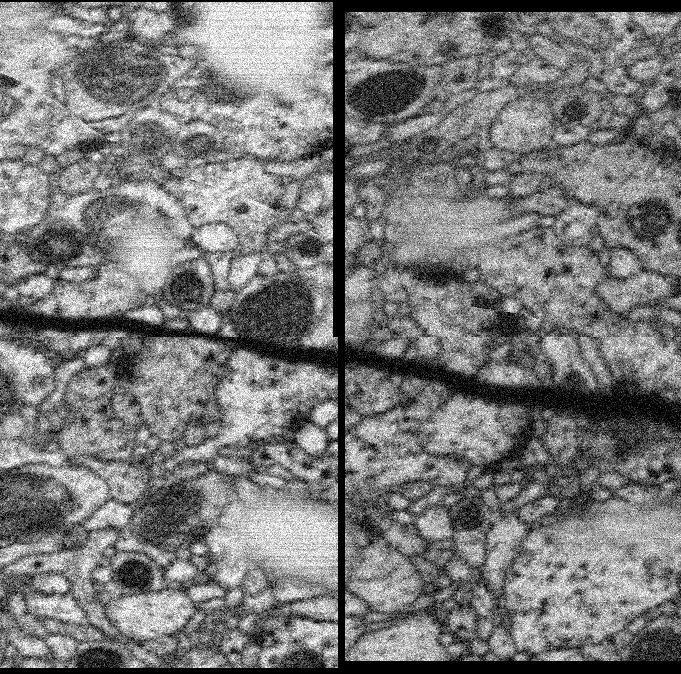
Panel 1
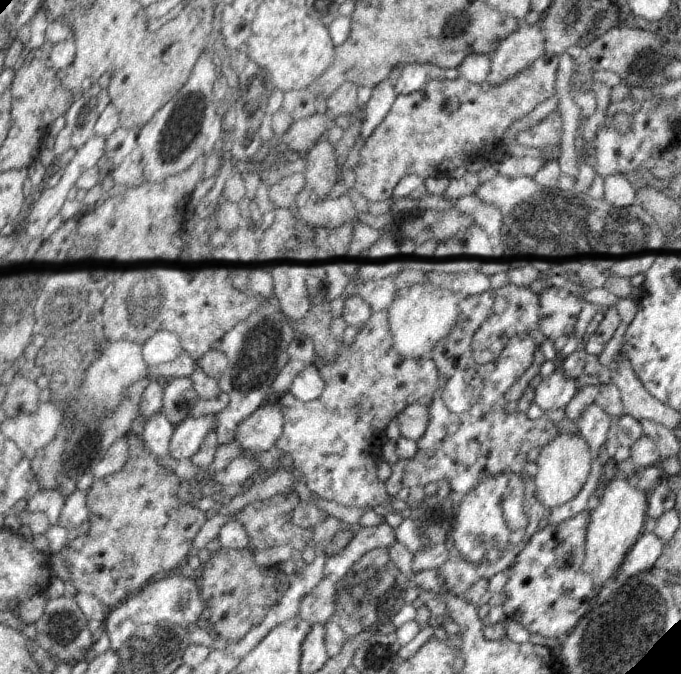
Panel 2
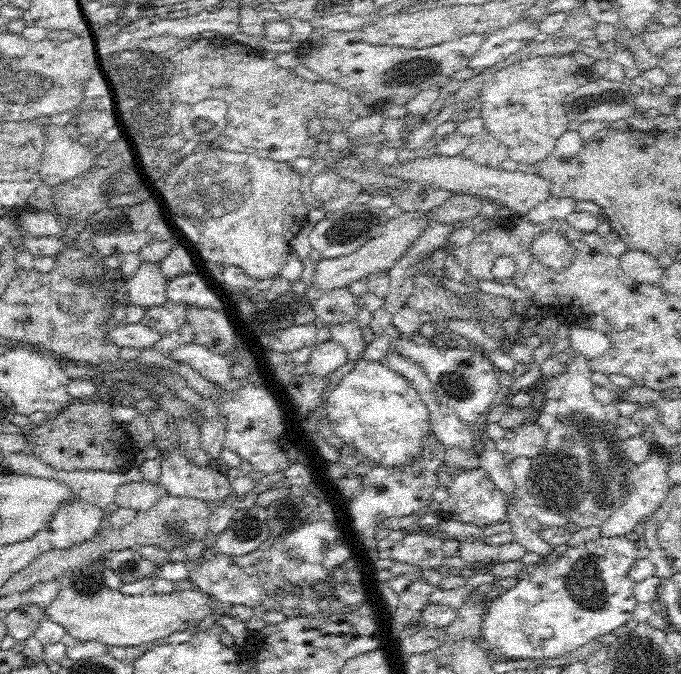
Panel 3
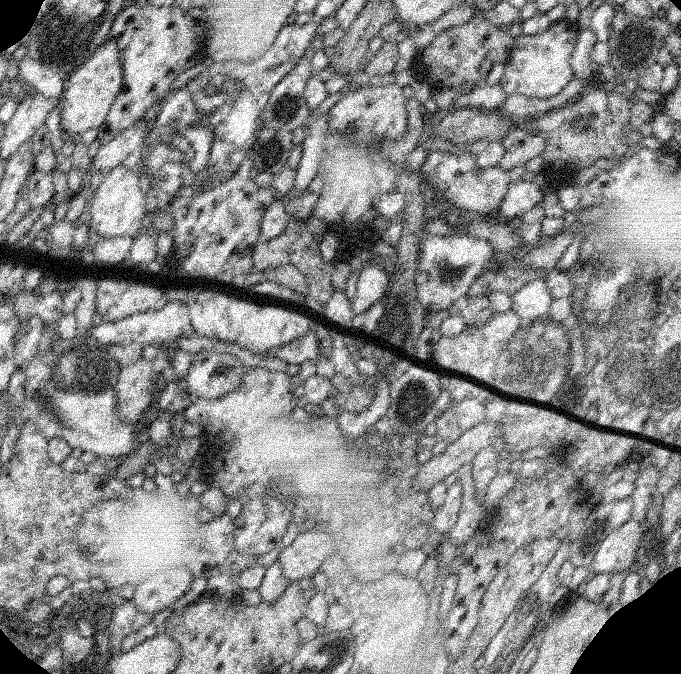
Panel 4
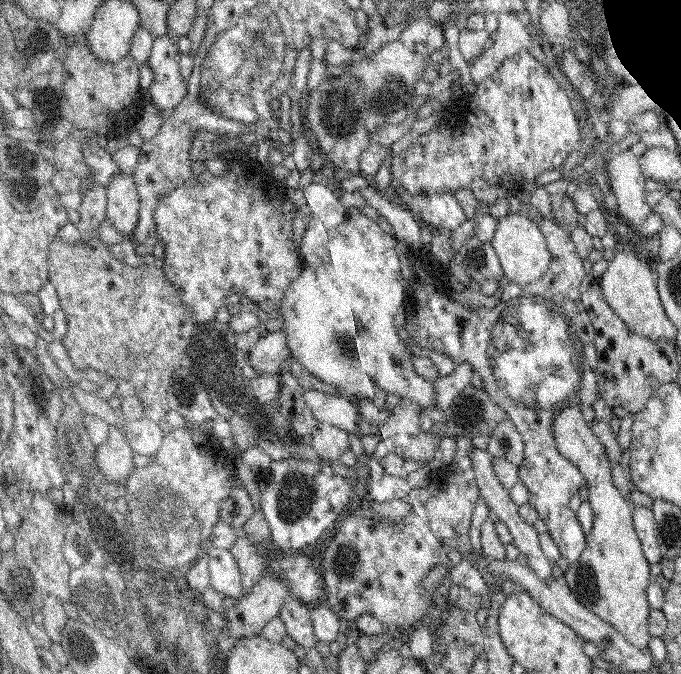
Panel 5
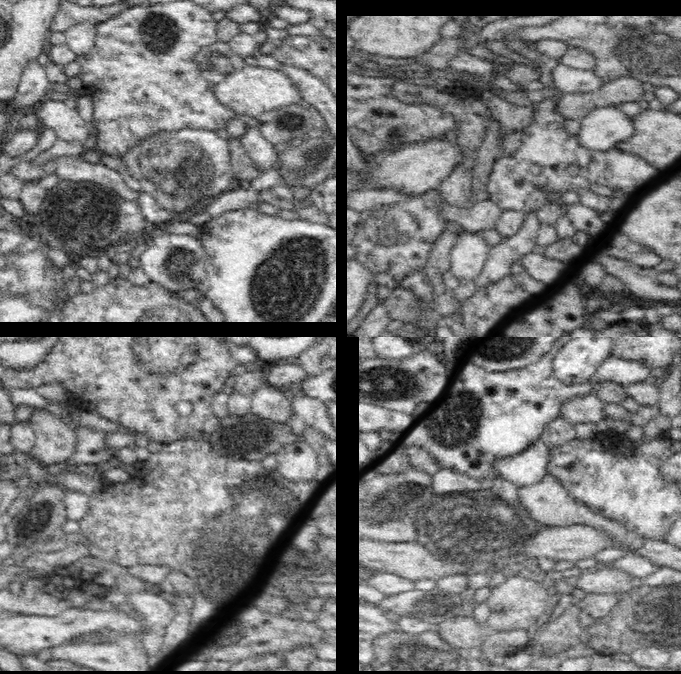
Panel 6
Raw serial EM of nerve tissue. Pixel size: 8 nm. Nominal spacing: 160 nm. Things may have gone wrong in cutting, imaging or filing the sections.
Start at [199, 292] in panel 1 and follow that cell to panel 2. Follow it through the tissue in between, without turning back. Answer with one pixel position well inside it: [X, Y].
[179, 396]

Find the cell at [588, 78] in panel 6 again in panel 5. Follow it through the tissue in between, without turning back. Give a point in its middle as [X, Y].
[643, 518]

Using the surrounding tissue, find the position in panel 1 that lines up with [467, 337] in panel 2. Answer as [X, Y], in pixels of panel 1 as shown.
[433, 411]

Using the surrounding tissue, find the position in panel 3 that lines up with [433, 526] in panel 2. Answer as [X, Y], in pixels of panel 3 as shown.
[276, 525]

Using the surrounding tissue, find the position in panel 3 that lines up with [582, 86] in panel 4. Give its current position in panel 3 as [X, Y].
[9, 341]

